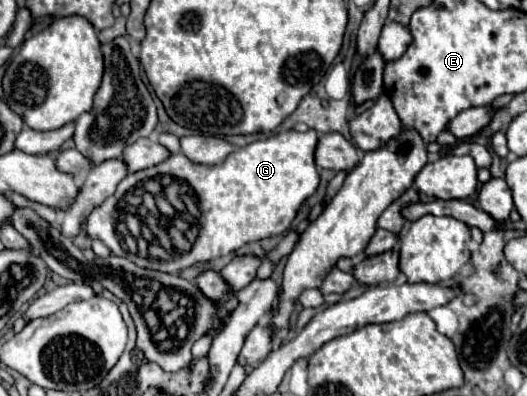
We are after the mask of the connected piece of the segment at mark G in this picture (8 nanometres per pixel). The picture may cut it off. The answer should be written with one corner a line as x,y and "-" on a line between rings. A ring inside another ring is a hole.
279,132
265,140
255,140
235,152
231,152
223,164
209,166
209,164
197,164
191,162
185,154
171,154
165,162
127,174
115,194
111,194
103,204
95,206
93,212
87,216
83,230
91,238
99,238
115,256
123,256
133,260
137,266
151,268
157,272
175,274
191,266
203,266
209,264
215,258
227,256
235,250
239,250
243,244
257,242
271,236
281,236
293,222
299,206
315,192
319,186
319,174
315,168
315,144
317,144
317,132
-
159,172
171,172
173,178
187,182
195,196
197,196
197,208
199,208
199,220
197,218
179,218
173,216
173,226
167,226
169,234
173,236
173,242
169,242
169,250
165,258
141,258
131,256
129,252
123,252
121,241
116,233
115,213
118,202
131,189
147,176
155,178

